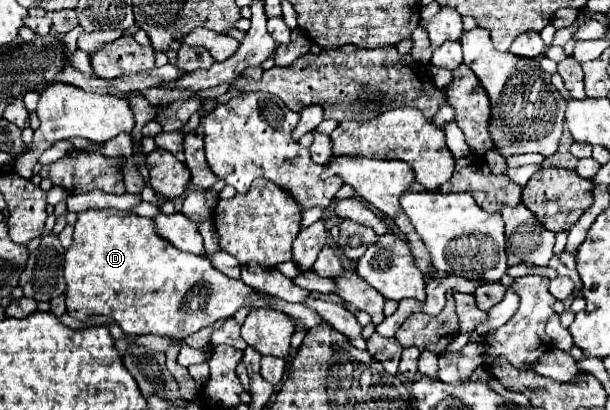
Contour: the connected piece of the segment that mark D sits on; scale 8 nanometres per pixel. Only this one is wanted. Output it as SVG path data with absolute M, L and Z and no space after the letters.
M112 208L84 210L74 224L74 242L64 256L64 280L66 280L66 312L84 322L88 316L110 316L124 334L156 334L168 338L186 338L218 320L234 316L240 308L274 308L268 298L256 298L254 288L242 280L226 278L218 272L206 256L196 256L174 248L154 234L154 222L150 218L134 216Z

